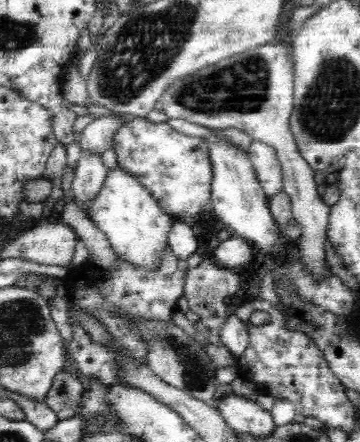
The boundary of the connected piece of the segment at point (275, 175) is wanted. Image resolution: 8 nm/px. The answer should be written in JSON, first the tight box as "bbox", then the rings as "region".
{"bbox":[247,141,283,198],"region":[[[254,141],[247,152],[257,179],[264,193],[270,198],[283,191],[283,173],[275,150],[266,144]]]}

